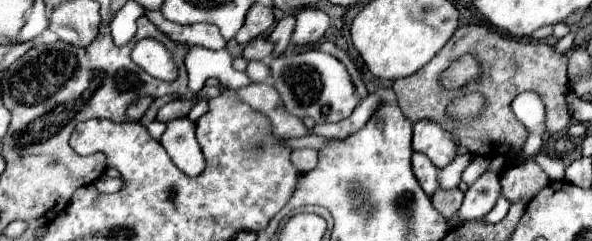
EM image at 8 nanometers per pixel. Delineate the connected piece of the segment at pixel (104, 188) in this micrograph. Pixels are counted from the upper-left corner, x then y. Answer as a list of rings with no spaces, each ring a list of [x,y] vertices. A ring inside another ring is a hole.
[[[102,174],[102,176],[94,182],[94,188],[96,188],[100,194],[118,192],[118,190],[122,188],[122,180],[114,180],[114,178],[110,178],[108,174]]]

